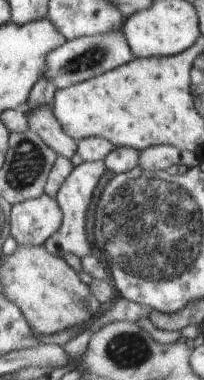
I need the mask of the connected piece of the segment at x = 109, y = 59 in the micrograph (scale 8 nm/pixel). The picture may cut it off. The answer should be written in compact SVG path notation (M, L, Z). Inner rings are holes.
M122 30L101 32L98 35L67 41L48 54L43 76L40 79L52 82L56 90L69 88L112 71L133 59L134 56L124 39Z

